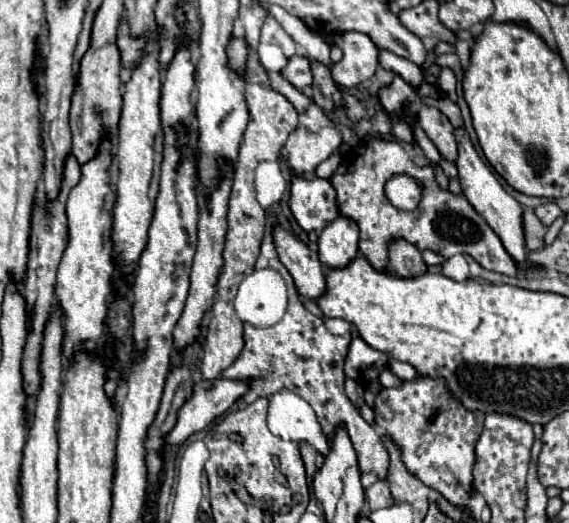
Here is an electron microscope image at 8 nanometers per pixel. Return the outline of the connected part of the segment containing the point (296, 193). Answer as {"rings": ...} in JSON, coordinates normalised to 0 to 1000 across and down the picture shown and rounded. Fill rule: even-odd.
{"rings":[[[515,338],[508,396],[533,442],[564,446],[596,415],[592,369],[575,342]]]}

